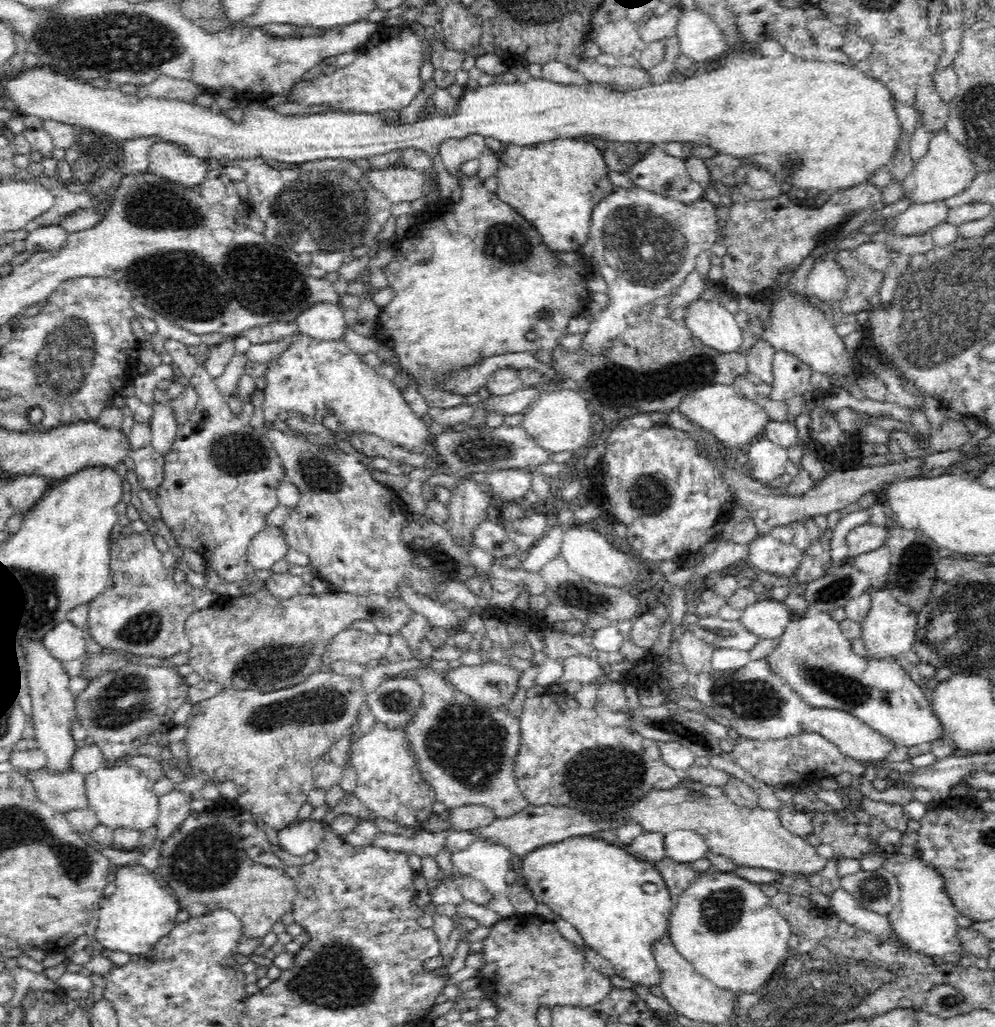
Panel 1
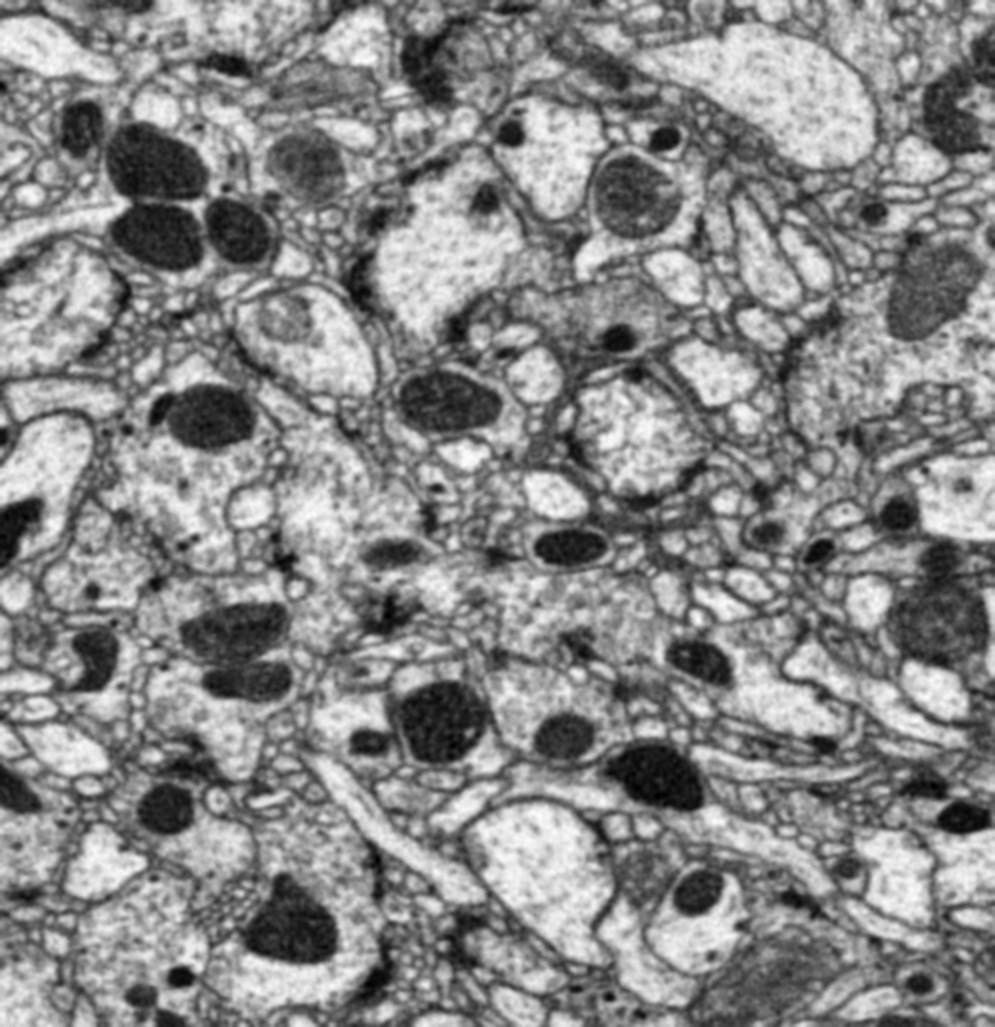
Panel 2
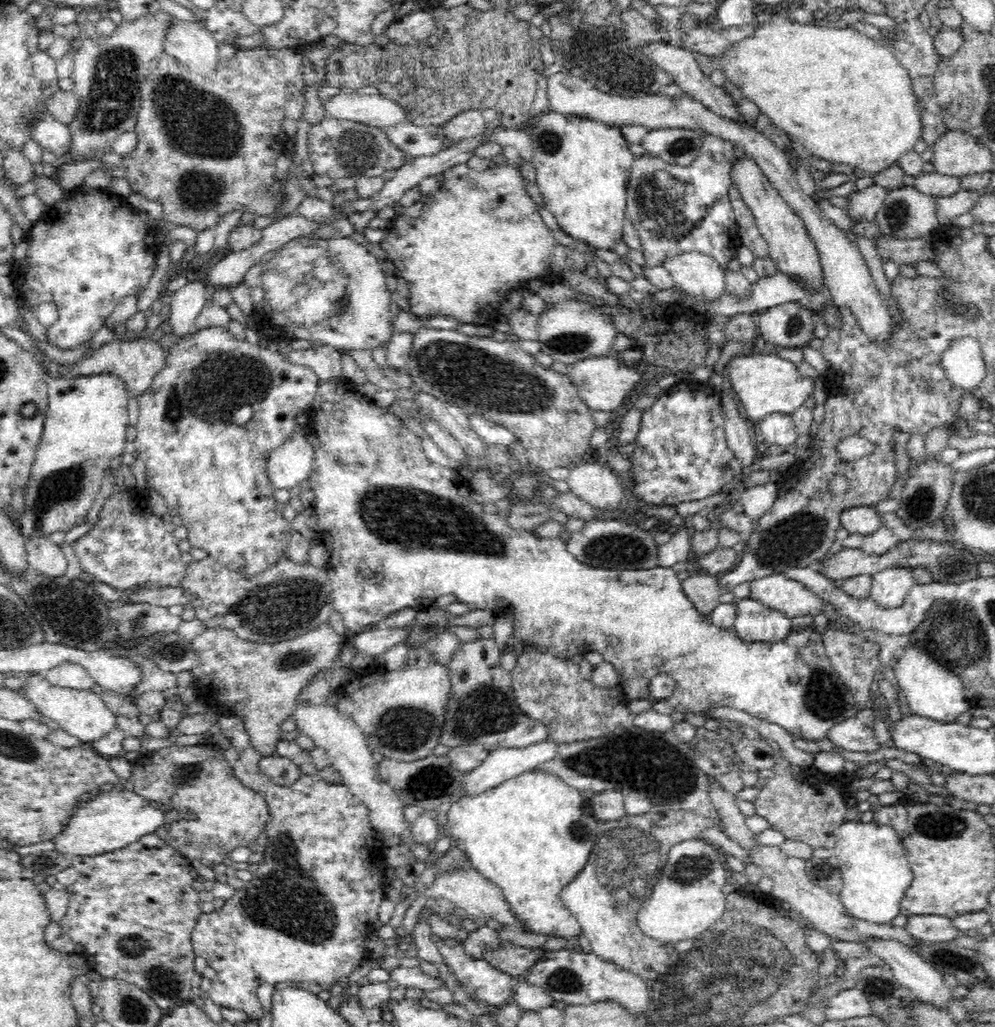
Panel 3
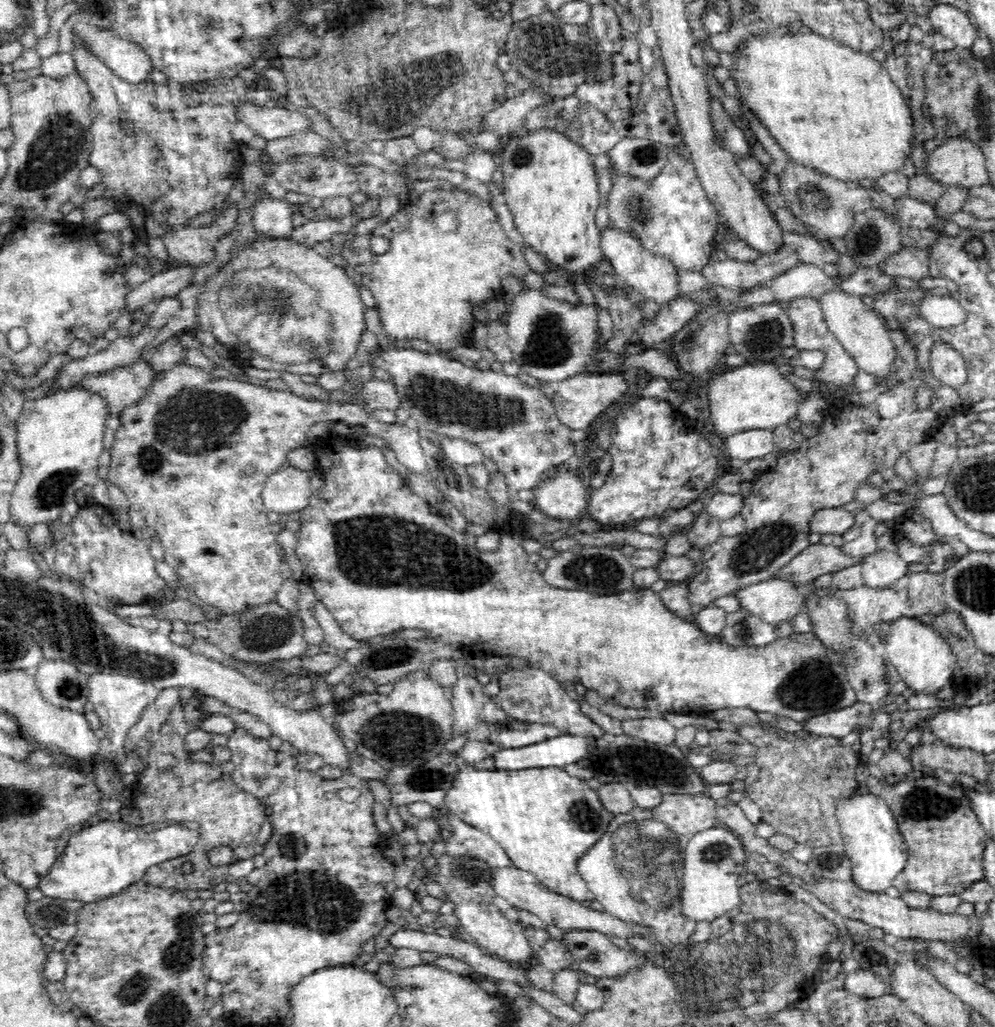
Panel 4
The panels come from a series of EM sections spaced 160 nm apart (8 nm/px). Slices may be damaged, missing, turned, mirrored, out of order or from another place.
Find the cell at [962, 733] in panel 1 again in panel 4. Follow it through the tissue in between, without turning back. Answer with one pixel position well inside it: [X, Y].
[924, 663]

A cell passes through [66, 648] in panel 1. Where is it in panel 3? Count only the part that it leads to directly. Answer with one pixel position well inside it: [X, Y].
[44, 558]

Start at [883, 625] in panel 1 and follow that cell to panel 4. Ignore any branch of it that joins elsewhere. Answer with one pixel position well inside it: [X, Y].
[882, 569]

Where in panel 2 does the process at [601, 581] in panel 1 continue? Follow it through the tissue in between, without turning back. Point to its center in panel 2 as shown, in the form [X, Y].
[551, 496]

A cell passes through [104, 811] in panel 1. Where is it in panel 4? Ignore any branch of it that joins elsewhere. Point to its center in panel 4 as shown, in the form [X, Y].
[16, 694]

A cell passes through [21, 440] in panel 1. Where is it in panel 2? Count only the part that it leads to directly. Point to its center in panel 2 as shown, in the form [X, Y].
[28, 399]

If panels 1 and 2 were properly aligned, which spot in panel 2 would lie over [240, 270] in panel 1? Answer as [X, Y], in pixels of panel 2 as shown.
[225, 233]

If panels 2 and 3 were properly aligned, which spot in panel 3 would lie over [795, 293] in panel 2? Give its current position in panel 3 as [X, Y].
[826, 296]

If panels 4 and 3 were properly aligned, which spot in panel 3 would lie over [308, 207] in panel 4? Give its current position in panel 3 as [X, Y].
[345, 182]

